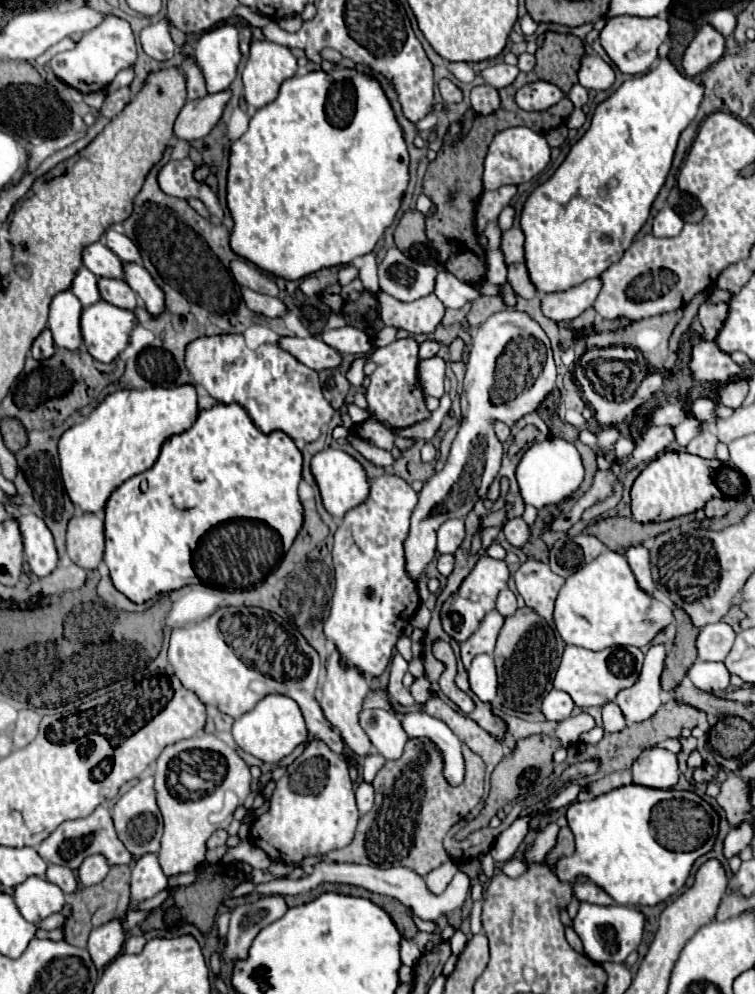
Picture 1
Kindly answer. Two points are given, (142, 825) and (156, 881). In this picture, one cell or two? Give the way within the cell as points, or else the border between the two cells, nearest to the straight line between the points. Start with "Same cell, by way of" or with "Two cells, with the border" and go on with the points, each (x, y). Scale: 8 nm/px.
Two cells, with the border (133, 860), (139, 859), (141, 858), (141, 856), (144, 856), (145, 854), (157, 854)

